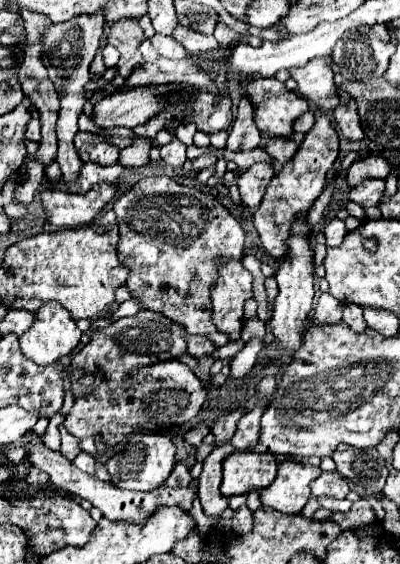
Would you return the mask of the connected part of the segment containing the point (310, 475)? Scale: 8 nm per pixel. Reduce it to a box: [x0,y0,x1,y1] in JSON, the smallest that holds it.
[262,459,322,515]

